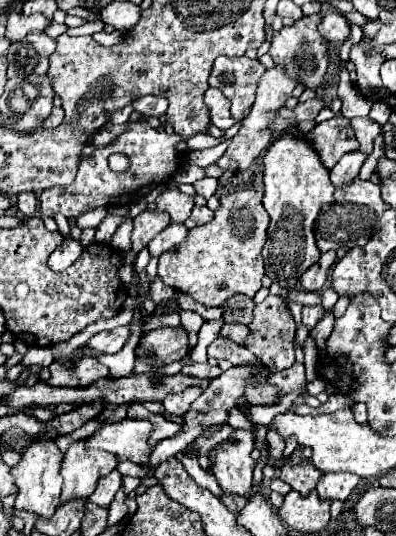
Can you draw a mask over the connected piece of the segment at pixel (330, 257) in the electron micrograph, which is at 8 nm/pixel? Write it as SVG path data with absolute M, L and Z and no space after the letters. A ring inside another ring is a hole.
M325 252L321 254L321 258L301 276L301 286L309 292L319 292L325 284L327 284L327 278L329 278L329 270L335 262L335 252Z

